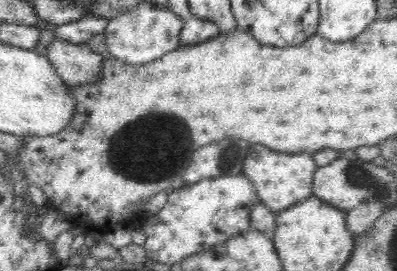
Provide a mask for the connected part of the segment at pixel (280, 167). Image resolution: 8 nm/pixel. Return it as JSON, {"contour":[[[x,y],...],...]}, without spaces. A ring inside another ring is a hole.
{"contour":[[[260,144],[250,146],[243,166],[241,174],[252,181],[259,202],[275,212],[286,210],[297,202],[311,197],[313,179],[319,168],[313,159],[313,153],[276,152]]]}

